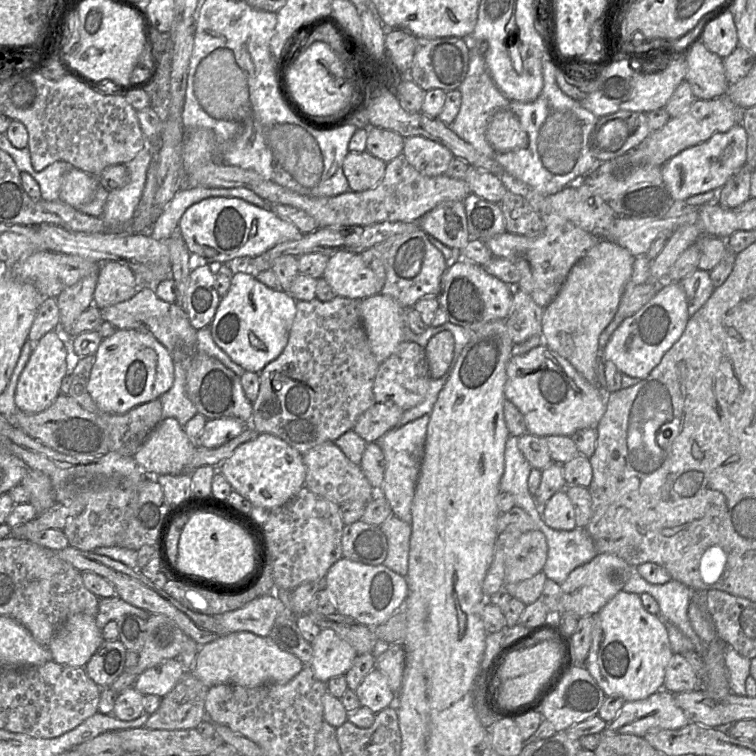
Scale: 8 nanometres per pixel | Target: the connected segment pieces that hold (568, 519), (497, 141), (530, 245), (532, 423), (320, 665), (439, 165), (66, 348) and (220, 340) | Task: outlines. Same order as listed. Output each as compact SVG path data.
M565 490L554 494L542 506L542 518L554 530L570 531L576 528L574 506Z
M511 110L496 112L487 128L487 141L499 154L522 149L528 145L527 132Z
M556 214L542 215L544 231L533 237L509 232L496 235L485 243L495 257L513 263L520 272L520 289L527 292L537 305L546 308L557 296L572 267L602 238L591 234L570 220Z
M540 344L523 355L512 356L507 364L506 373L505 398L521 412L526 431L529 434L538 437L571 437L580 429L596 428L605 413L606 392L597 385L589 383L568 360L548 348L545 344Z
M321 629L311 642L311 647L313 656L310 667L315 678L324 683L333 677L345 675L358 655L332 629Z
M422 136L405 138L402 154L416 170L427 176L444 175L454 159L447 147Z
M60 326L47 332L37 343L28 362L22 370L15 391L15 404L19 411L36 414L46 410L60 395L63 378L70 374L70 368L78 357L66 341Z
M234 273L230 289L221 298L209 326L212 338L217 346L245 371L260 373L267 364L282 353L287 345L289 332L297 312L296 307L296 299L287 291L271 289L259 282L252 274Z

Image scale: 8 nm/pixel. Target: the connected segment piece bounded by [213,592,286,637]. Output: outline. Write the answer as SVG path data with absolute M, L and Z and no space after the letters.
M273 592L259 596L239 609L213 616L220 625L221 636L232 632L248 631L267 637L275 619L285 609L284 603Z

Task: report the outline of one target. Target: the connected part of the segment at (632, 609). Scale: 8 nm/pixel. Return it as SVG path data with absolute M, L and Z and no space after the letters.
M619 591L593 615L592 645L585 667L606 696L620 695L626 701L636 701L664 689L666 668L673 654L666 622L645 610L639 594Z

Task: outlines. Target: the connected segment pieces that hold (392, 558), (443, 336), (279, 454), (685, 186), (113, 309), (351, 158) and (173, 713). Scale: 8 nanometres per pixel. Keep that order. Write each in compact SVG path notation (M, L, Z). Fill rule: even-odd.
M395 515L388 517L381 525L388 543L387 556L382 563L395 573L405 576L408 572L411 525Z
M448 331L435 335L425 348L431 379L439 379L448 370L454 353L454 338Z
M258 434L254 439L239 445L232 455L219 466L219 471L236 491L249 500L253 507L272 510L287 503L305 485L306 467L303 455L282 439L270 434Z
M741 124L726 132L713 134L708 140L686 148L662 166L663 180L675 201L710 190L720 190L726 181L746 164L747 133Z
M142 287L131 299L100 309L103 321L114 325L116 329L137 330L152 334L170 353L174 362L179 362L186 373L186 394L197 409L208 420L221 418L237 418L244 423L250 423L253 413L253 405L246 397L240 377L227 368L218 359L208 356L198 347L197 331L190 323L184 308L176 302L170 303L160 299L154 287Z
M349 152L343 162L343 173L350 191L361 192L378 185L386 171L387 163L364 152Z
M186 673L174 688L162 697L158 710L149 716L145 727L154 730L186 730L197 728L206 718L205 700L209 687L192 673Z

